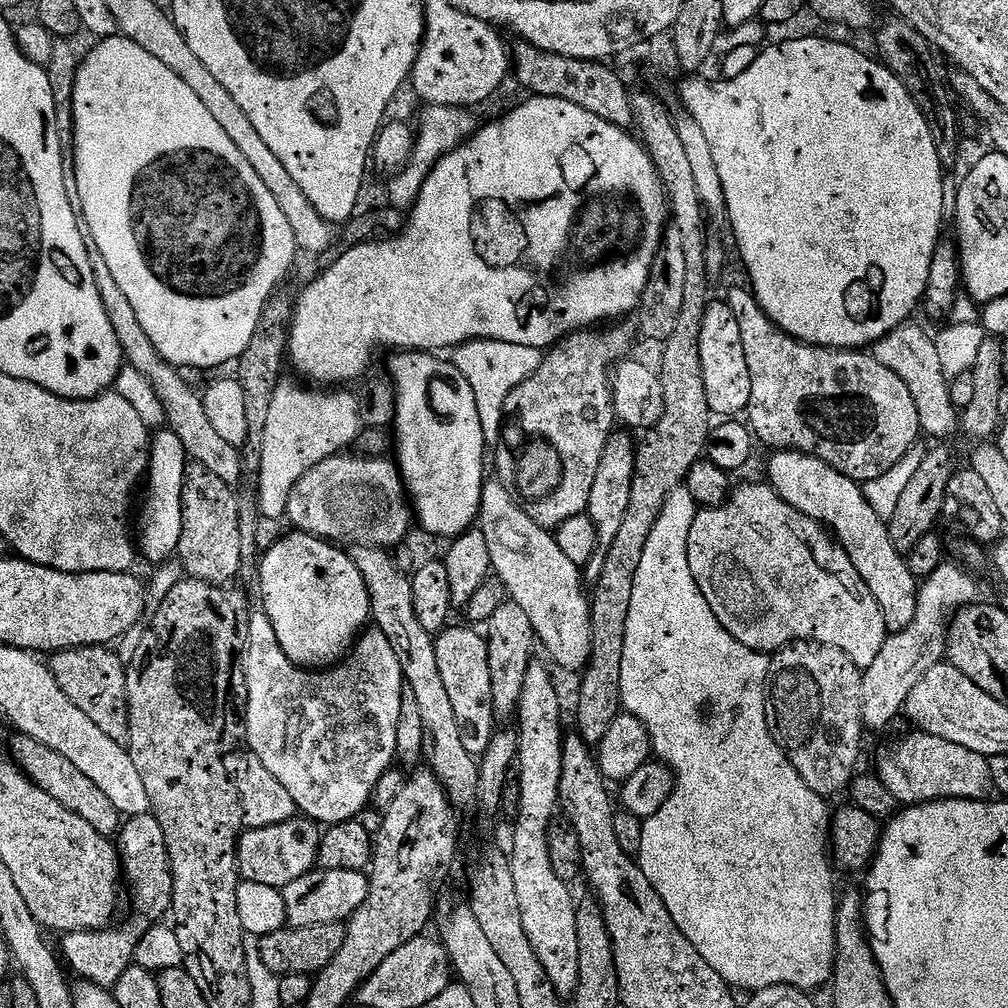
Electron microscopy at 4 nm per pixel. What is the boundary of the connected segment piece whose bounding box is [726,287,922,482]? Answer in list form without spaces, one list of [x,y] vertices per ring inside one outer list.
[[[747,287],[730,289],[726,303],[738,321],[742,351],[746,353],[746,366],[750,366],[750,402],[746,420],[759,443],[761,440],[769,444],[772,450],[817,456],[834,470],[846,474],[846,478],[857,482],[882,478],[886,470],[898,466],[906,453],[917,447],[919,440],[916,439],[922,436],[918,406],[914,406],[906,382],[902,382],[894,370],[886,370],[875,355],[864,350],[819,348],[817,344],[795,340],[764,313]]]

